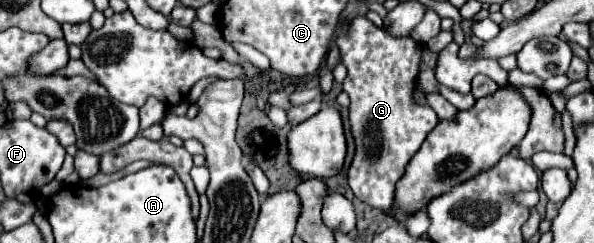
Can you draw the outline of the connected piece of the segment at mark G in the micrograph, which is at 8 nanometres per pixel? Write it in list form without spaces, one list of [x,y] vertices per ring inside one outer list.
[[[356,17],[348,33],[342,33],[336,37],[336,45],[340,49],[340,63],[346,65],[348,69],[348,75],[342,87],[350,97],[350,129],[352,129],[354,145],[356,145],[356,153],[348,169],[348,185],[360,201],[388,213],[394,203],[396,181],[404,175],[404,167],[420,149],[426,135],[438,125],[438,117],[434,109],[428,103],[420,105],[414,99],[424,45],[416,43],[410,37],[394,37],[382,27],[376,27],[366,17]]]

